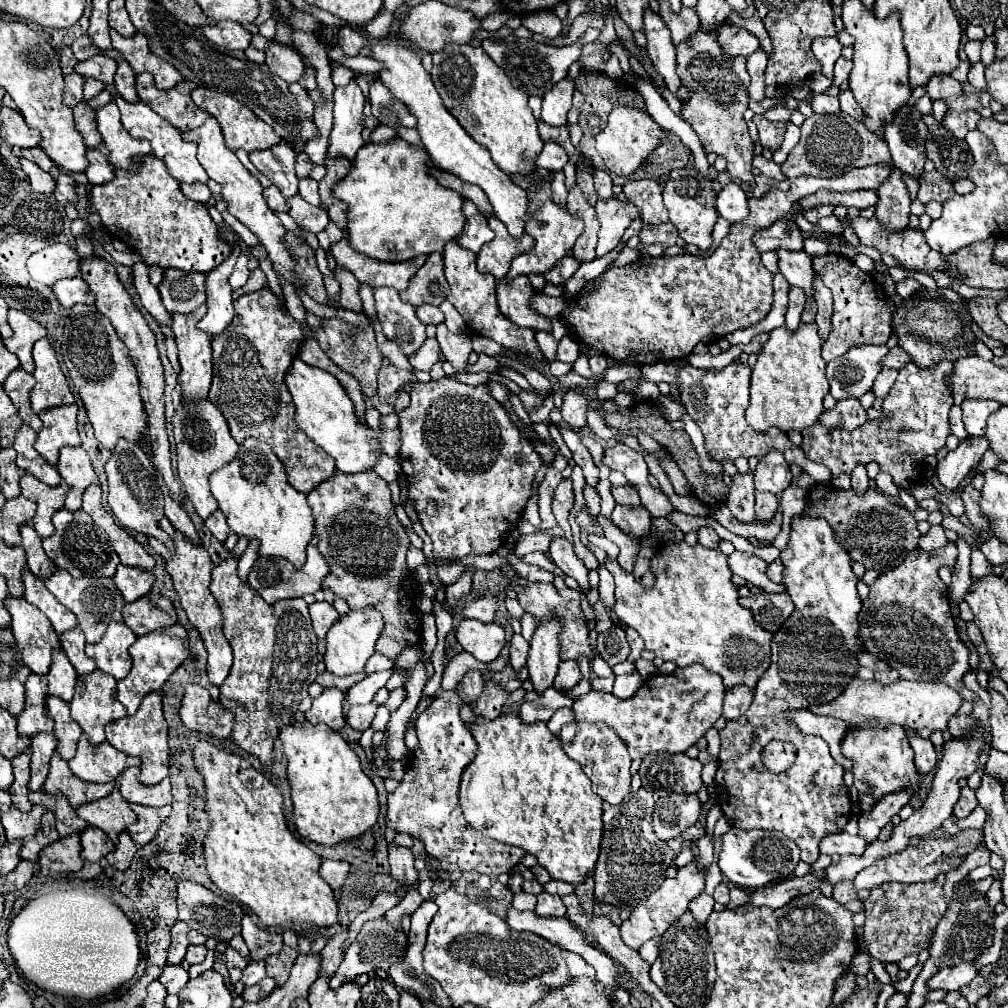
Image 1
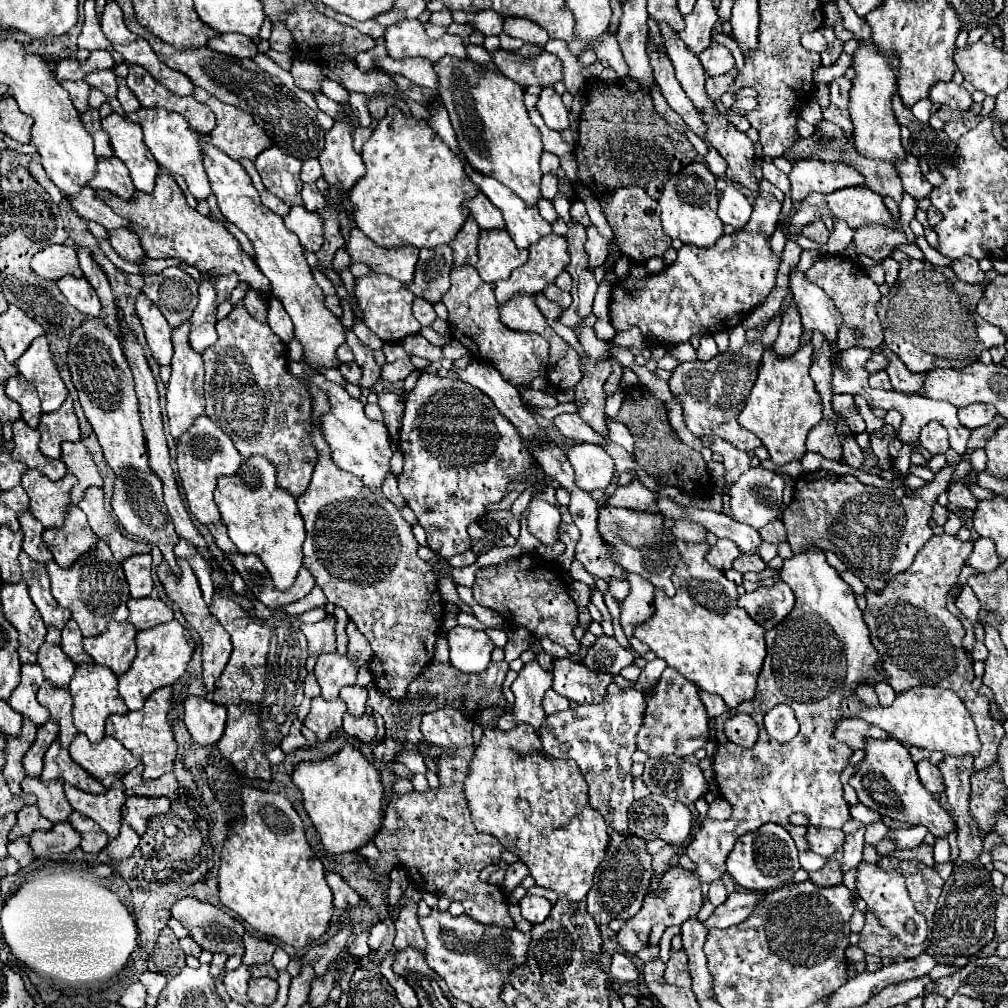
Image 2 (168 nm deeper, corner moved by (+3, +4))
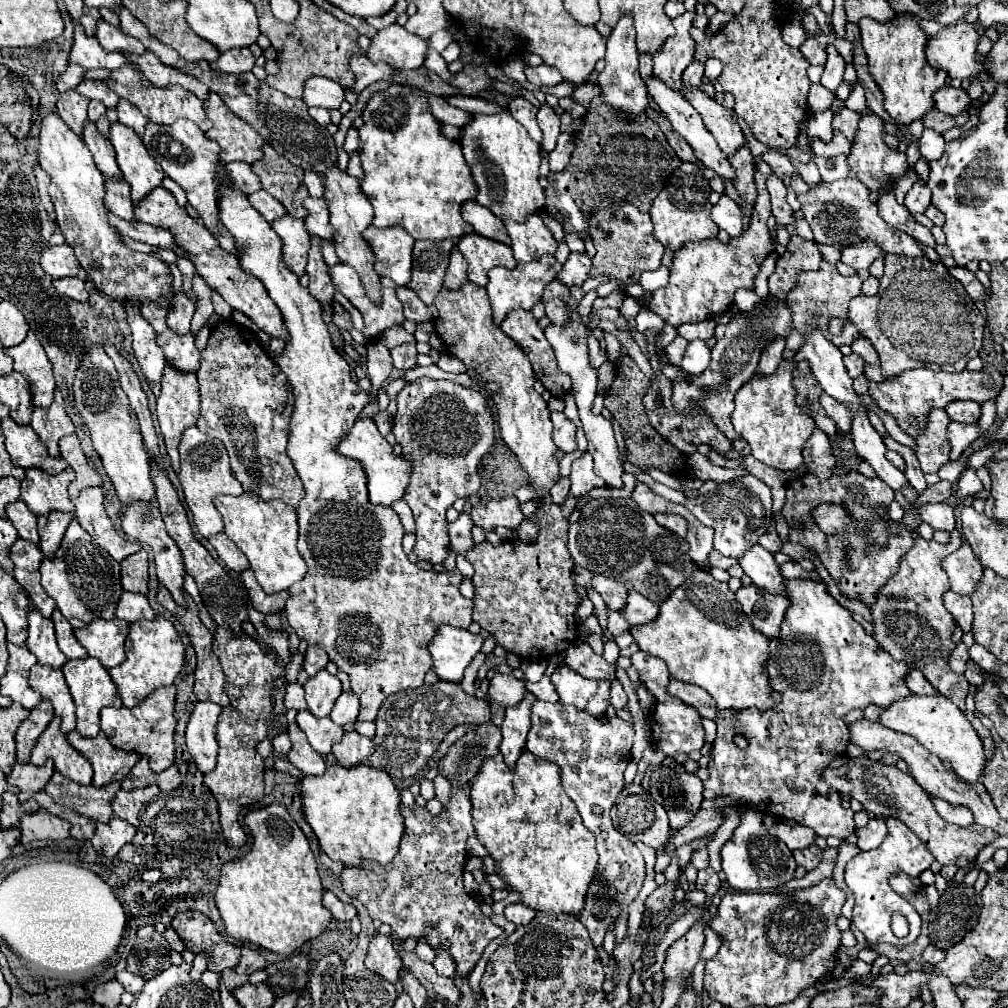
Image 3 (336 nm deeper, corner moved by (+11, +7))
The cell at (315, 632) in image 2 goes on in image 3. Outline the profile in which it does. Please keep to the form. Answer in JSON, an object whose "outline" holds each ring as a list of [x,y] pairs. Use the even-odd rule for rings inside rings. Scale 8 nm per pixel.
{"outline":[[[308,648],[306,650],[306,660],[304,660],[304,670],[306,674],[312,678],[318,670],[326,668],[328,660],[326,660],[326,652],[322,652],[322,648]]]}

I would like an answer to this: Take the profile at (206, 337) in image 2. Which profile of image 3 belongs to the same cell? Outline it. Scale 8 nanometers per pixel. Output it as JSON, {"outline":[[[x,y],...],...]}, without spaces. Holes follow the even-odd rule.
{"outline":[[[164,330],[162,334],[158,334],[156,344],[162,348],[164,358],[170,366],[174,366],[180,372],[198,372],[200,352],[194,346],[194,336],[180,336],[172,330]]]}

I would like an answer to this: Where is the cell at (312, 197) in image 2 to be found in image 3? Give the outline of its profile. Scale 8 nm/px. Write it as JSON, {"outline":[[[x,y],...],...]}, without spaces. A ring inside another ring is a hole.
{"outline":[[[308,196],[304,200],[304,208],[308,210],[308,216],[304,220],[306,224],[306,230],[314,236],[320,236],[320,238],[326,238],[330,240],[334,236],[334,228],[330,226],[330,214],[328,214],[328,204],[326,200],[322,198],[312,198]]]}

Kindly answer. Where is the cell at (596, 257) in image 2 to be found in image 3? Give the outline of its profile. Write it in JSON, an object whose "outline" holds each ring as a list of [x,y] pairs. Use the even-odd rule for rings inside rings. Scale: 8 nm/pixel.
{"outline":[[[570,254],[556,280],[568,288],[582,286],[582,282],[588,278],[590,268],[592,268],[592,260],[586,254]]]}

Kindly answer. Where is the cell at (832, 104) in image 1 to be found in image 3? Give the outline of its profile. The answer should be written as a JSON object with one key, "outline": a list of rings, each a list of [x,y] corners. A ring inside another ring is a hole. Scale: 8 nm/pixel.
{"outline":[[[844,108],[844,110],[840,110],[834,116],[832,128],[834,130],[840,130],[850,140],[850,144],[854,144],[854,138],[856,138],[856,132],[858,132],[858,122],[860,122],[860,114]]]}

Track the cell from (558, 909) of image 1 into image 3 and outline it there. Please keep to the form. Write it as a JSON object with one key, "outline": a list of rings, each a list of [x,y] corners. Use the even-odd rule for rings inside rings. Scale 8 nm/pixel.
{"outline":[[[520,902],[510,904],[510,906],[506,906],[506,910],[504,910],[504,918],[510,920],[512,924],[516,924],[516,926],[528,924],[534,916],[536,916],[536,912],[534,912],[532,908],[526,908],[526,906],[520,904]]]}

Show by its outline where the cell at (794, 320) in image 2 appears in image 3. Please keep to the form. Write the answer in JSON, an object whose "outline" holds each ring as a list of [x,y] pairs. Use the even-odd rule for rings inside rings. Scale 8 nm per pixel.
{"outline":[[[778,338],[778,340],[774,340],[774,342],[762,352],[762,358],[760,358],[760,364],[758,364],[756,372],[754,372],[754,378],[758,378],[758,376],[770,376],[770,374],[778,368],[778,364],[780,364],[780,360],[782,360],[784,344],[786,344],[786,342],[784,342],[782,338]]]}

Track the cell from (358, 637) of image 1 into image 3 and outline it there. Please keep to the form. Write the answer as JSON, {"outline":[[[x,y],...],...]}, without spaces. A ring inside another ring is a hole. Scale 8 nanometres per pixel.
{"outline":[[[320,670],[314,678],[308,678],[308,682],[304,684],[304,690],[306,690],[308,710],[316,718],[324,718],[330,714],[332,706],[342,694],[342,684],[336,676],[328,674],[326,670]]]}

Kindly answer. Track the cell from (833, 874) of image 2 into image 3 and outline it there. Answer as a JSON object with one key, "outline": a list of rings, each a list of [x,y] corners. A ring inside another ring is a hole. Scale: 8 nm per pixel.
{"outline":[[[810,844],[808,848],[804,850],[794,850],[792,852],[794,858],[796,858],[796,864],[804,866],[806,870],[814,870],[818,866],[818,862],[822,860],[822,850],[816,846],[816,844]]]}

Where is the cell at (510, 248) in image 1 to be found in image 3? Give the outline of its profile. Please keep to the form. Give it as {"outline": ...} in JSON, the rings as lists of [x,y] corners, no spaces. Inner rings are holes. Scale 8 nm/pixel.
{"outline":[[[478,234],[462,236],[458,240],[458,250],[468,262],[468,280],[476,286],[486,286],[488,270],[494,266],[502,266],[508,270],[516,268],[510,246],[498,244],[496,240],[486,240]]]}

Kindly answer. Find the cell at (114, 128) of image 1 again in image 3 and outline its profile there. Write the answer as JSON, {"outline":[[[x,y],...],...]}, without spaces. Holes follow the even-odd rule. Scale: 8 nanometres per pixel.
{"outline":[[[112,124],[110,142],[116,150],[116,160],[122,170],[122,178],[132,188],[132,200],[144,200],[156,186],[162,186],[164,170],[144,148],[142,140],[132,128],[124,124]]]}

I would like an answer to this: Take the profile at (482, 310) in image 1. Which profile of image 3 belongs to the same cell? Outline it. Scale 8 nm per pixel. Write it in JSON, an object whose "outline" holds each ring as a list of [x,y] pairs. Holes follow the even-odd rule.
{"outline":[[[466,282],[458,292],[440,290],[440,294],[434,298],[434,306],[438,308],[438,320],[434,326],[438,336],[444,340],[446,350],[464,362],[466,374],[470,378],[478,378],[480,388],[484,388],[488,382],[498,384],[500,390],[494,394],[488,392],[488,396],[498,408],[500,438],[514,452],[528,474],[528,484],[536,492],[532,500],[542,502],[554,482],[560,478],[560,464],[556,458],[558,448],[552,440],[550,410],[542,396],[532,388],[536,380],[530,362],[526,356],[522,356],[522,352],[518,352],[518,346],[512,344],[512,340],[500,328],[494,328],[490,302],[484,288]]]}

